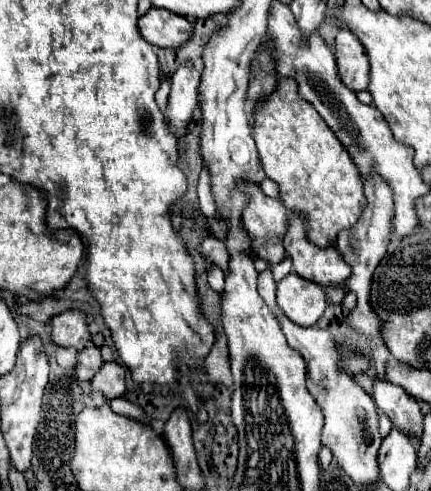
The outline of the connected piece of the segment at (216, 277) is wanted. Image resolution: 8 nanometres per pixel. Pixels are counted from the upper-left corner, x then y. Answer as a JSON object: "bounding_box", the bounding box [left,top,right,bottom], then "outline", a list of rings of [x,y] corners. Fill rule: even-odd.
{"bounding_box":[208,266,225,294],"outline":[[[214,266],[214,268],[208,272],[208,284],[210,284],[210,288],[216,290],[218,294],[220,294],[220,290],[224,290],[225,276],[222,274],[220,268]]]}

